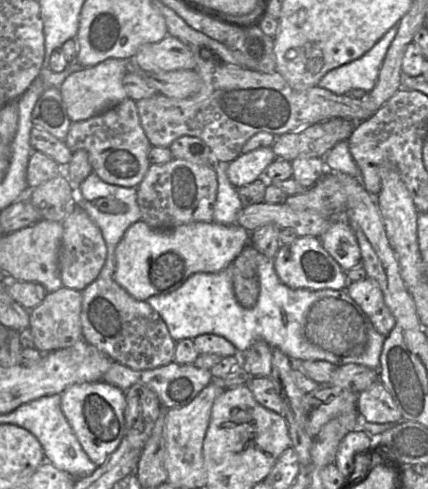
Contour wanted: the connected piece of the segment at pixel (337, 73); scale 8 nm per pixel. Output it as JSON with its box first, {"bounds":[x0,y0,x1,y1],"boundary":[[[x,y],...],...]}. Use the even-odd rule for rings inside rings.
{"bounds":[318,24,398,95],"boundary":[[[398,24],[390,28],[362,57],[330,70],[319,81],[318,86],[339,95],[347,94],[352,89],[371,92],[397,32]]]}

